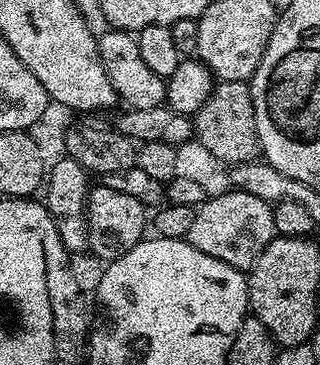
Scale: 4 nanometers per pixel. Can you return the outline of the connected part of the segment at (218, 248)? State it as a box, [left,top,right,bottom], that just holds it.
[185,188,276,272]

